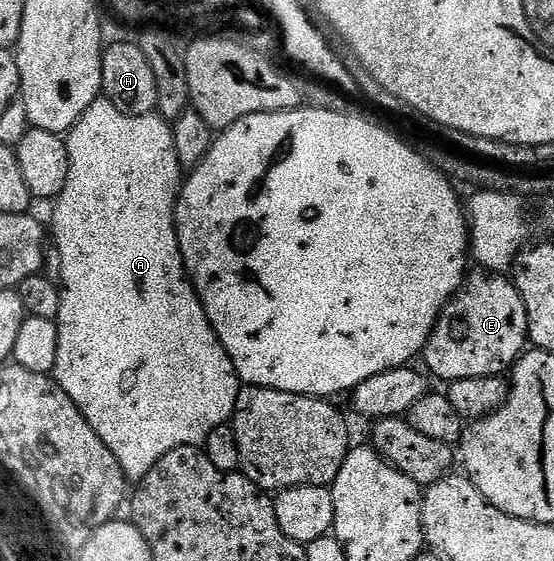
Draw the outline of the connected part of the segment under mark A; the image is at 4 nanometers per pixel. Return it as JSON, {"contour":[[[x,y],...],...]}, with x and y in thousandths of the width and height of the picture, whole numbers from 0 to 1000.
{"contour":[[[181,171],[168,185],[161,185],[161,193],[153,193],[150,205],[121,234],[117,251],[125,271],[125,321],[117,321],[117,335],[106,344],[105,353],[97,355],[99,383],[92,389],[94,399],[99,401],[96,439],[106,444],[105,501],[110,504],[110,549],[103,569],[106,597],[96,672],[132,713],[132,720],[139,720],[168,770],[175,770],[175,777],[191,791],[197,806],[204,806],[211,827],[218,827],[222,847],[231,856],[256,856],[280,832],[283,820],[291,820],[291,813],[329,795],[359,795],[372,790],[374,779],[390,763],[419,750],[435,693],[431,665],[397,613],[395,601],[388,597],[388,586],[374,569],[366,540],[359,537],[350,508],[330,474],[327,442],[316,412],[316,364],[323,358],[327,337],[327,298],[316,269],[310,219],[287,209],[280,200],[233,207],[218,200],[218,193],[206,189],[195,175]]]}

